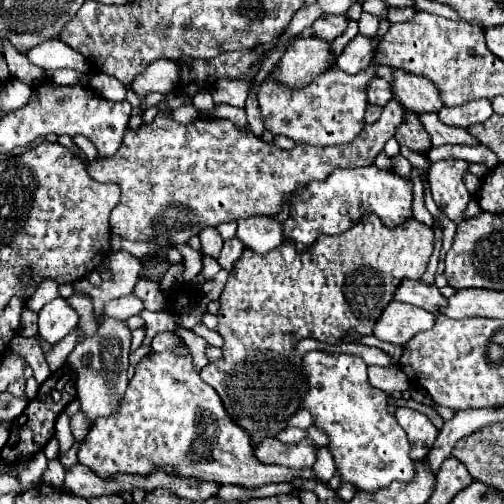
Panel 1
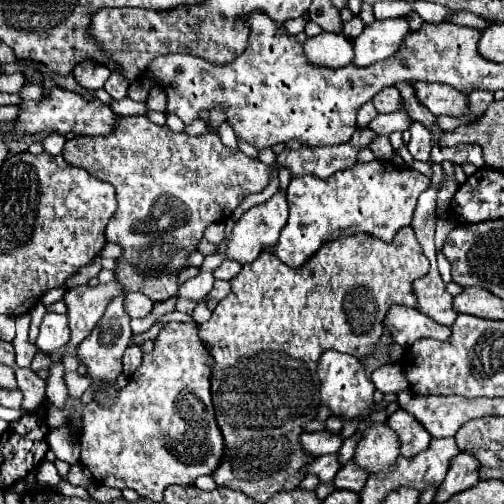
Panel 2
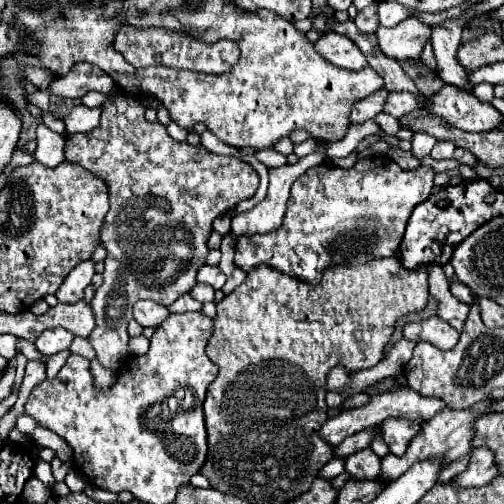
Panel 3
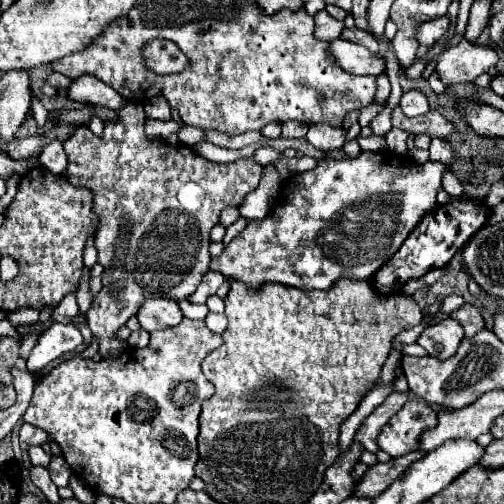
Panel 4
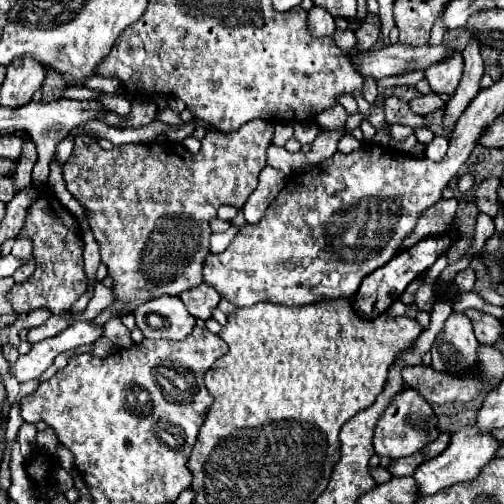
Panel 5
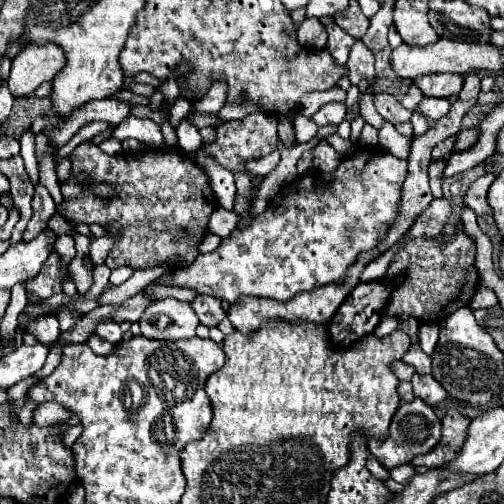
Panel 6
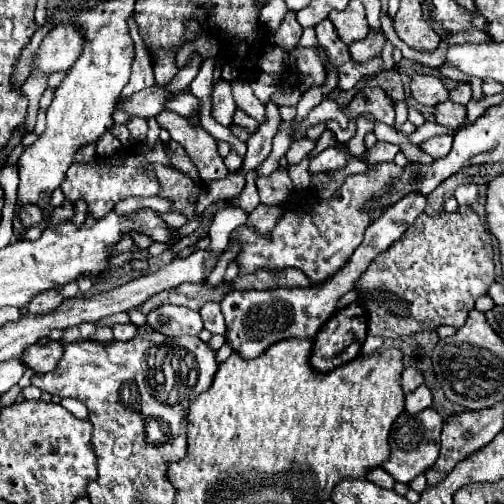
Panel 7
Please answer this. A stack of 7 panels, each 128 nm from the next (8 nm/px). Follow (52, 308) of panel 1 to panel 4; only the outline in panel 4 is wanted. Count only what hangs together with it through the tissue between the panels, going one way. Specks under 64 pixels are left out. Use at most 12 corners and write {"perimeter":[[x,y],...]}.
{"perimeter":[[52,324],[28,358],[38,372],[82,344],[72,324]]}

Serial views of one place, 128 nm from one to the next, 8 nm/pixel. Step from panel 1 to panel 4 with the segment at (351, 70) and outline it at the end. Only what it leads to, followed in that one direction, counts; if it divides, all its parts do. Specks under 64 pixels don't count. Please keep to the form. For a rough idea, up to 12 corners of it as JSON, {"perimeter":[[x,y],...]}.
{"perimeter":[[436,18],[416,28],[420,46],[434,44],[448,28],[448,18]]}

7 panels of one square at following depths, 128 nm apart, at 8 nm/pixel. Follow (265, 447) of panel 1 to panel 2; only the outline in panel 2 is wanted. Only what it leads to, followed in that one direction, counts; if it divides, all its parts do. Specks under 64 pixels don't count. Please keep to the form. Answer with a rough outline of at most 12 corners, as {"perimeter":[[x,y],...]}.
{"perimeter":[[330,432],[300,436],[312,458],[336,454],[340,436]]}

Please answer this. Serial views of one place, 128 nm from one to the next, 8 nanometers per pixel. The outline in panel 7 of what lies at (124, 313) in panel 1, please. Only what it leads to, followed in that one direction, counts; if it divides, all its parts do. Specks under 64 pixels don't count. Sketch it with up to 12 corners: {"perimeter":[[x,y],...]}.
{"perimeter":[[160,306],[148,326],[164,336],[196,336],[202,318],[190,308]]}

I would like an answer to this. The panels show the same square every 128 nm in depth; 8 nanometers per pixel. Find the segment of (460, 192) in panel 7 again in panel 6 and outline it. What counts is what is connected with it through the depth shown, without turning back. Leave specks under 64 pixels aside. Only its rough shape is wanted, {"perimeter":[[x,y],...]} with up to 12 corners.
{"perimeter":[[494,174],[480,176],[464,194],[478,216],[492,216],[488,188]]}

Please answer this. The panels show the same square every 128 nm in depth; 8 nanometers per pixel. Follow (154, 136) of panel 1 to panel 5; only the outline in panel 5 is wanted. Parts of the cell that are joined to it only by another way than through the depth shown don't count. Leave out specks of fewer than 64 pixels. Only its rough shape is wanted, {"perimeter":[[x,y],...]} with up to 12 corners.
{"perimeter":[[274,124],[100,148],[76,136],[114,306],[202,284],[210,218],[242,208]]}

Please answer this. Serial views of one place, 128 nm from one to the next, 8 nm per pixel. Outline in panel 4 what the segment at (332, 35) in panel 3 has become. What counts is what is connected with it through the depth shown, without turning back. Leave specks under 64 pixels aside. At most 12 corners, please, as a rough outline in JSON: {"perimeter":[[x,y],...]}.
{"perimeter":[[342,38],[330,42],[334,60],[350,74],[382,74],[384,58]]}

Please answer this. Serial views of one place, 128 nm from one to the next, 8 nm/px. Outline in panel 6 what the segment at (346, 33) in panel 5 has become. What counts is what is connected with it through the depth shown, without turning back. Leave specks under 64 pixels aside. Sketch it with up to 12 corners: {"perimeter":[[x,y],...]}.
{"perimeter":[[328,24],[326,48],[338,64],[346,64],[354,38]]}

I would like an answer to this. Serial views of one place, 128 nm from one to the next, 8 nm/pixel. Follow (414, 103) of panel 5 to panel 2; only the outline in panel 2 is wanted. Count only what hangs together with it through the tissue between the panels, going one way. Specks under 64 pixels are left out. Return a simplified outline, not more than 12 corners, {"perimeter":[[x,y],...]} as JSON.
{"perimeter":[[396,86],[380,90],[372,98],[380,114],[396,112],[400,92]]}

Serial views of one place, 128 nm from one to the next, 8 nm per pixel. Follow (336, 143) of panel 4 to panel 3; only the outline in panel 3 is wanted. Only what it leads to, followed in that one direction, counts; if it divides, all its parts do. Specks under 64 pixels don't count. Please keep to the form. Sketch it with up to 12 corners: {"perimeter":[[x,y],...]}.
{"perimeter":[[322,152],[270,170],[266,198],[232,218],[234,246],[240,236],[274,232],[284,220],[290,188]]}

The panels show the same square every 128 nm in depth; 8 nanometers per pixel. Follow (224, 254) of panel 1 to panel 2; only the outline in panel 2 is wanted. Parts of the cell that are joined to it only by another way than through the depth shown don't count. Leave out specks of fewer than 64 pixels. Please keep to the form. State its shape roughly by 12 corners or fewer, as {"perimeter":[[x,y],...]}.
{"perimeter":[[224,260],[214,278],[230,280],[242,270],[234,260]]}

